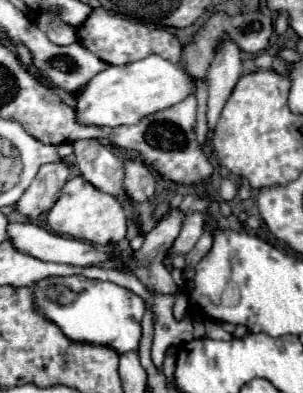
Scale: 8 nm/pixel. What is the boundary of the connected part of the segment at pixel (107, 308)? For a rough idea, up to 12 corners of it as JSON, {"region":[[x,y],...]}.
{"region":[[84,276],[34,284],[72,342],[138,350],[144,302]]}

